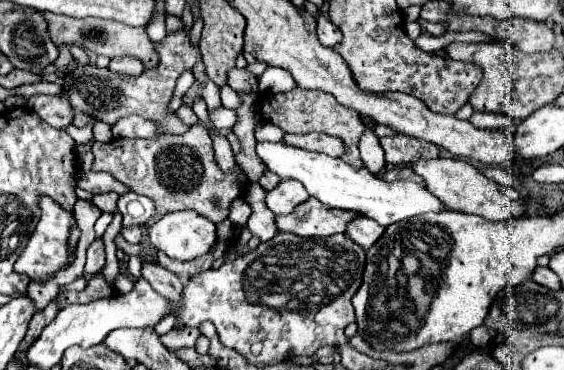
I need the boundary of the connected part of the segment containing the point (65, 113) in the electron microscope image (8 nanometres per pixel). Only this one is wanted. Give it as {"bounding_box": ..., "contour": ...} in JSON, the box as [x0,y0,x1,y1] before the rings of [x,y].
{"bounding_box":[28,95,72,129],"contour":[[[32,95],[28,99],[28,107],[56,129],[66,129],[72,125],[72,105],[60,95]]]}

